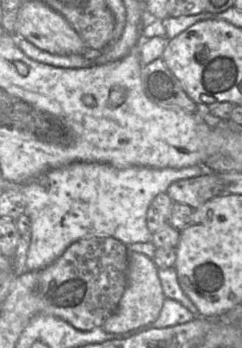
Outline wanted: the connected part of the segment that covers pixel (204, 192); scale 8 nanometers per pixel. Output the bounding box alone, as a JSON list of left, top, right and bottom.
[167,173,225,209]

